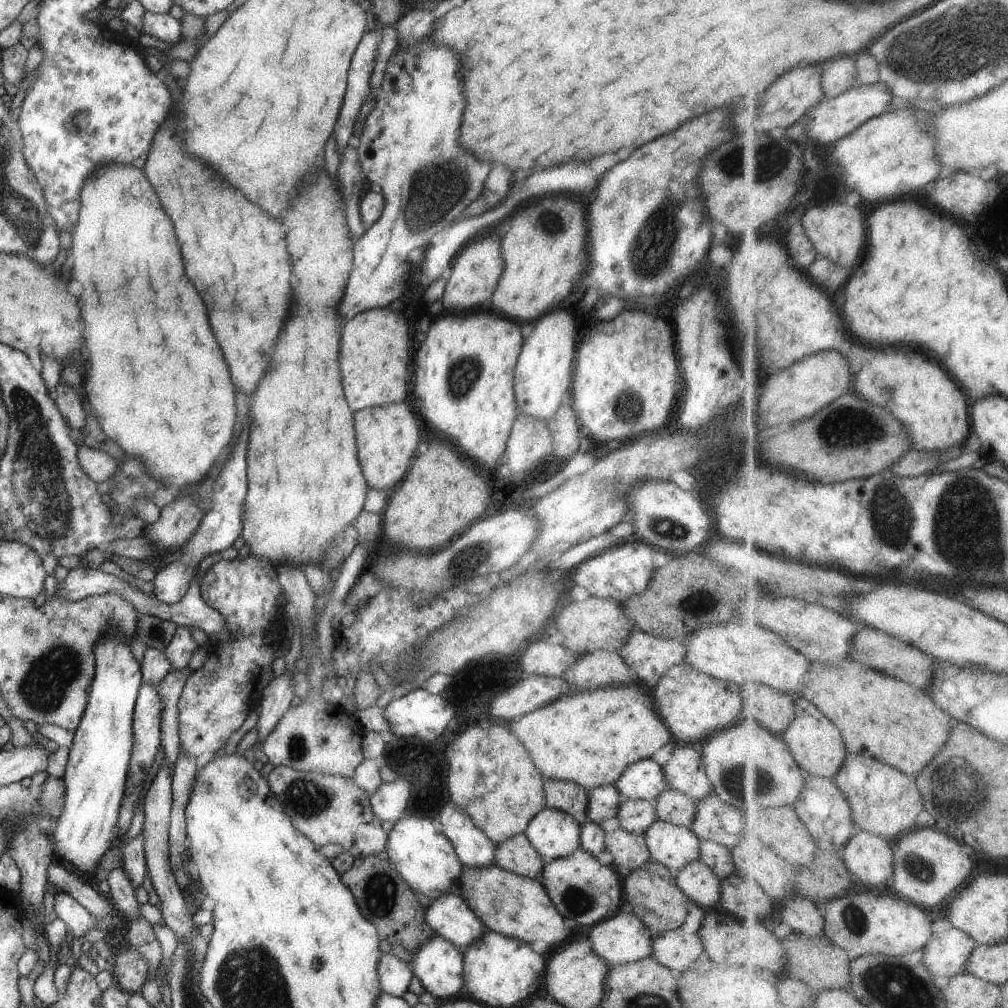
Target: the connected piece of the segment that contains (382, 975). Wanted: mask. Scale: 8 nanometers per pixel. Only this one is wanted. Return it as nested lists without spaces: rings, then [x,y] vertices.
[[[383,953],[378,960],[380,988],[392,996],[402,997],[414,978],[408,963],[391,953]]]

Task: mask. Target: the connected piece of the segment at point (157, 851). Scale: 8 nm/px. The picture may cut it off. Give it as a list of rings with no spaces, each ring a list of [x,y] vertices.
[[[164,756],[145,796],[143,807],[145,820],[142,830],[142,834],[144,834],[144,856],[146,856],[145,863],[148,876],[150,876],[154,892],[158,894],[160,899],[161,907],[159,909],[161,910],[162,918],[166,926],[169,926],[170,930],[174,932],[177,940],[184,942],[184,938],[188,938],[188,934],[194,930],[194,921],[188,914],[186,900],[184,900],[184,896],[182,896],[182,892],[178,888],[178,883],[169,861],[169,830],[172,803],[172,768],[170,768],[170,764],[166,762],[166,756]]]

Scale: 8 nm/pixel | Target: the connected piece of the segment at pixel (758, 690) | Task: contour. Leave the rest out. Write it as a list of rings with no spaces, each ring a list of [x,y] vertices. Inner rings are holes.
[[[742,684],[742,718],[758,720],[777,734],[784,733],[796,720],[795,695],[766,684]]]

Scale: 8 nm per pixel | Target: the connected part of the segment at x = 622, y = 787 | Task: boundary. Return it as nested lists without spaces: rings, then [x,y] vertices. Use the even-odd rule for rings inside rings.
[[[652,759],[630,764],[615,780],[614,786],[623,799],[640,799],[655,802],[669,784],[664,778],[662,765]]]

